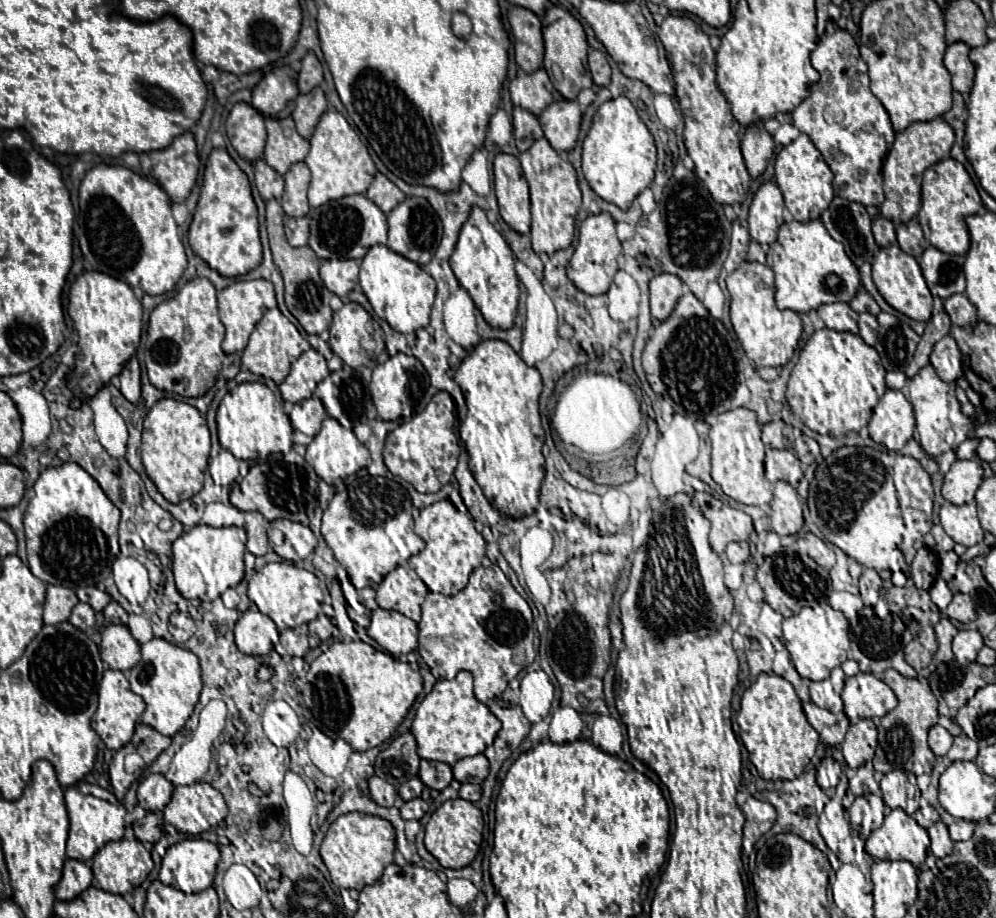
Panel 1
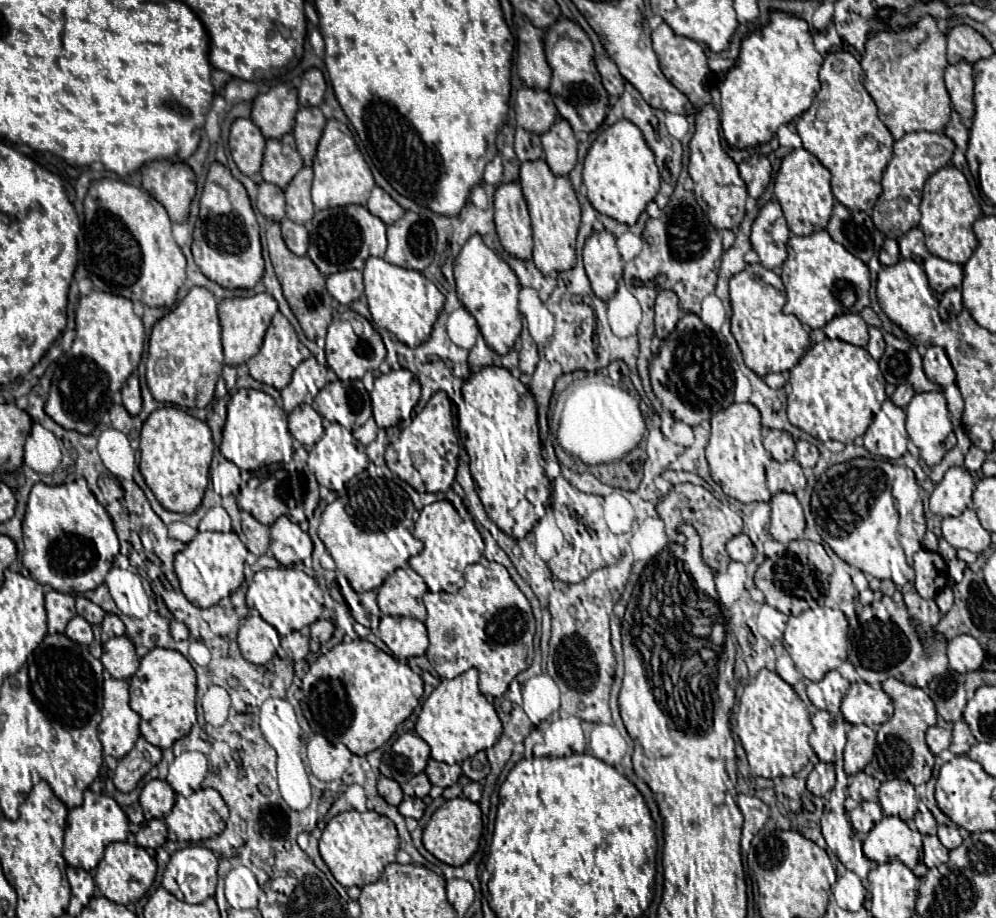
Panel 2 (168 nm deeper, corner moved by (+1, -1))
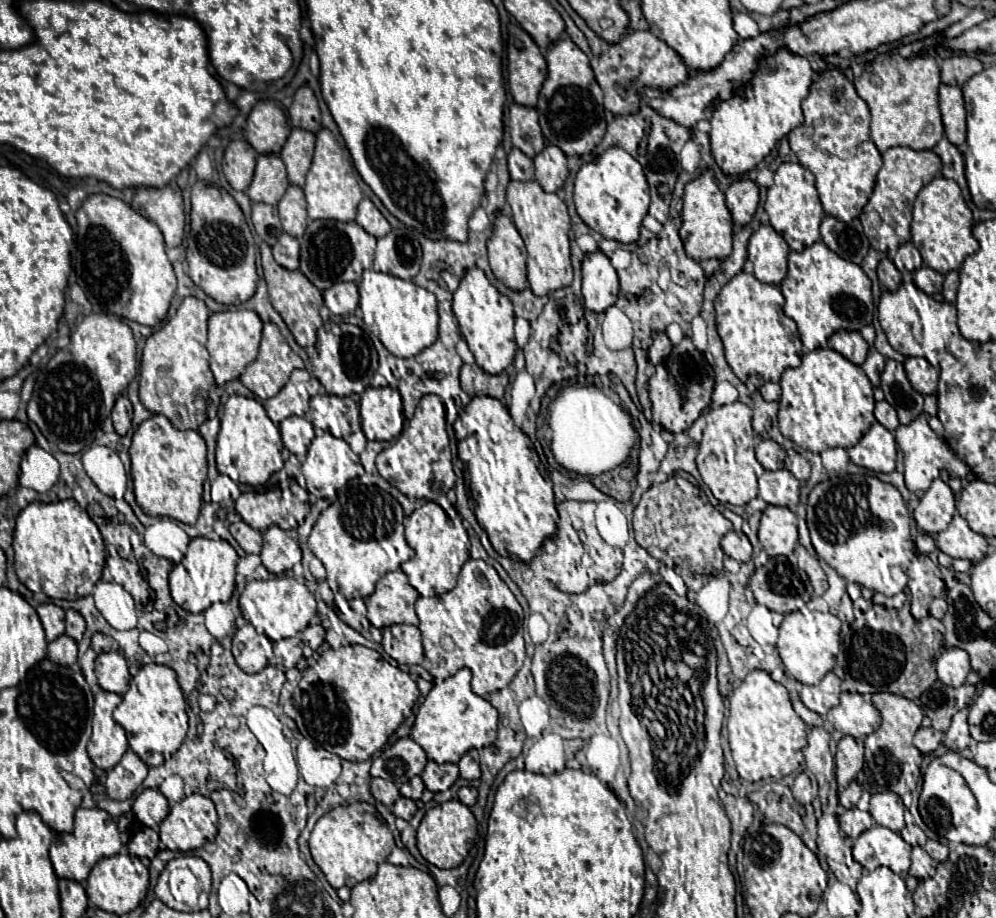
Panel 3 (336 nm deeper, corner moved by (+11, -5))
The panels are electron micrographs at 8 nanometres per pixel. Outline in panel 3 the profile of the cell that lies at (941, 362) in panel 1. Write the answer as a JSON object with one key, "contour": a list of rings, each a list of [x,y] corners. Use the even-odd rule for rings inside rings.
{"contour":[[[909,357],[905,361],[905,375],[915,391],[921,395],[935,395],[939,373],[923,357]]]}

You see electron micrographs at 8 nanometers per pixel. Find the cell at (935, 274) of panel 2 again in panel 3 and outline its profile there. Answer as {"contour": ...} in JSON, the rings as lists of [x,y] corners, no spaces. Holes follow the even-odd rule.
{"contour":[[[921,267],[913,273],[913,281],[915,285],[925,291],[927,295],[935,295],[935,293],[941,293],[941,287],[943,287],[943,275],[929,269],[929,267]]]}

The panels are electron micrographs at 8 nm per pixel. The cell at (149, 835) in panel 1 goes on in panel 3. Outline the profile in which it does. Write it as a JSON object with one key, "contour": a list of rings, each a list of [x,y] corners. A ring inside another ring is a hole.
{"contour":[[[143,827],[137,835],[133,835],[133,839],[127,843],[127,847],[129,847],[129,853],[135,857],[153,859],[159,849],[159,835],[157,835],[157,831]]]}

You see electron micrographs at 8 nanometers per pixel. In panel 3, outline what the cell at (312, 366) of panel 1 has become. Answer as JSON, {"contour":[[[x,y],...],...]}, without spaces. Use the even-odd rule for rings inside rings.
{"contour":[[[295,371],[289,383],[271,399],[263,403],[269,419],[279,425],[289,415],[305,415],[309,409],[309,393],[305,389],[305,379],[309,379],[307,371]]]}

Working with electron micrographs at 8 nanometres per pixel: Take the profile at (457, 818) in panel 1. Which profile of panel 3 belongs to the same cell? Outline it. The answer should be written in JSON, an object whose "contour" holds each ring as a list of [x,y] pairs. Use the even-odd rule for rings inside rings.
{"contour":[[[451,799],[425,813],[417,829],[417,847],[429,863],[437,865],[439,869],[453,869],[467,857],[469,845],[477,835],[475,829],[477,829],[477,821],[469,811],[469,807],[463,805],[459,799]]]}

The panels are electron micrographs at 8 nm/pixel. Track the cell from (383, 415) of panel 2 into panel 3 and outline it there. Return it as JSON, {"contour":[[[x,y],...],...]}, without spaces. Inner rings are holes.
{"contour":[[[367,387],[360,395],[361,429],[369,441],[391,441],[403,429],[403,403],[391,387]]]}

